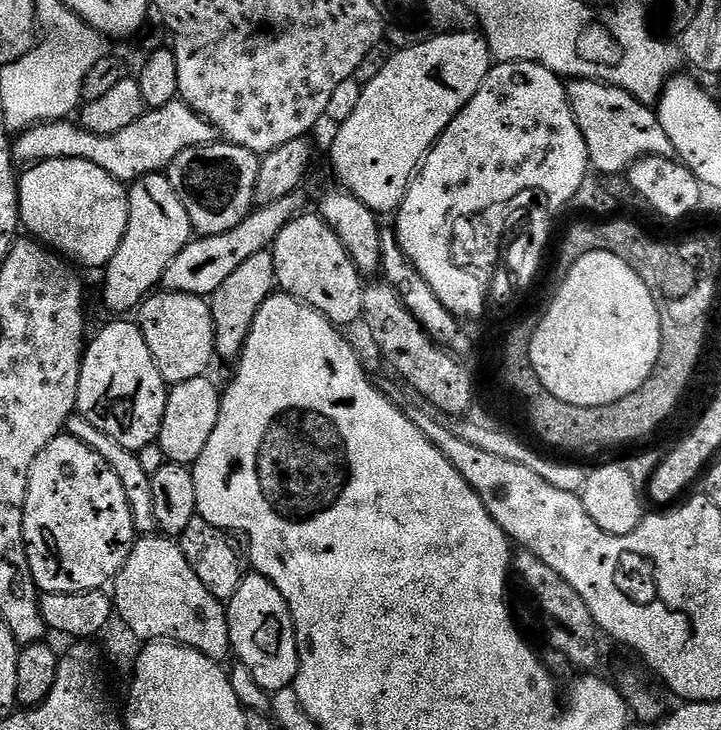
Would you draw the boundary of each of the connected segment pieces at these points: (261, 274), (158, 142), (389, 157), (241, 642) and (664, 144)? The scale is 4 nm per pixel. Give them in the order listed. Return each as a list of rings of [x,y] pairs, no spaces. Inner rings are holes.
[[[271,251],[259,252],[251,258],[246,258],[222,286],[212,293],[210,307],[214,334],[216,335],[216,356],[219,359],[235,362],[240,359],[240,351],[244,349],[250,328],[254,326],[254,318],[258,318],[258,310],[262,310],[262,302],[277,291],[276,275],[274,274],[274,258]]]
[[[179,98],[166,102],[166,106],[161,108],[145,111],[144,116],[138,118],[138,122],[130,122],[130,126],[126,126],[126,130],[118,130],[118,134],[109,136],[94,134],[90,130],[80,127],[79,123],[65,118],[50,120],[47,124],[35,124],[33,128],[23,129],[17,136],[20,137],[15,137],[12,155],[21,165],[24,163],[24,166],[31,166],[39,164],[42,160],[85,160],[87,164],[102,166],[102,170],[106,170],[106,174],[110,174],[121,182],[131,182],[140,180],[144,176],[163,173],[172,165],[174,158],[178,158],[178,154],[191,148],[197,148],[197,146],[210,146],[217,143],[218,140],[218,133],[213,124],[199,116],[194,110],[190,110],[190,106],[186,106]]]
[[[472,30],[447,32],[445,36],[432,36],[409,48],[393,51],[390,62],[382,66],[378,78],[363,85],[362,98],[358,98],[354,114],[350,114],[348,121],[335,129],[332,168],[340,179],[339,187],[361,200],[372,212],[395,213],[404,201],[413,176],[424,163],[424,157],[434,147],[446,126],[450,126],[453,118],[466,106],[466,102],[478,94],[493,63],[494,57],[488,48],[488,41]]]
[[[248,574],[226,607],[235,659],[250,668],[258,686],[269,694],[293,687],[300,669],[300,651],[286,598],[264,576]]]
[[[568,80],[566,87],[578,130],[582,138],[586,138],[589,165],[601,177],[627,173],[632,164],[644,156],[676,156],[670,138],[666,138],[666,130],[662,130],[659,115],[626,90],[600,80]]]

